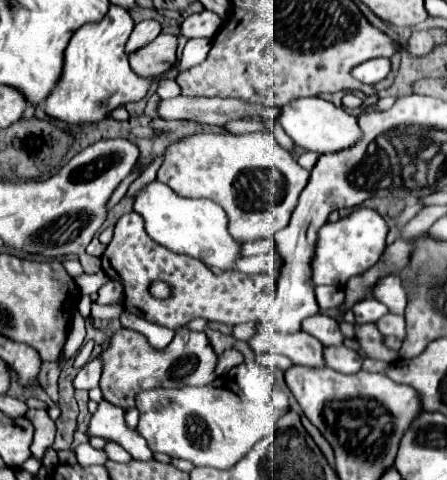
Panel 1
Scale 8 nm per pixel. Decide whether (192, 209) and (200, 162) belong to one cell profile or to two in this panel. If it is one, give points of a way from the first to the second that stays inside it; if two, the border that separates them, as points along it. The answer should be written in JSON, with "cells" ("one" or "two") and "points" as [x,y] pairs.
{"cells":"two","points":[[157,179],[172,188],[178,196],[195,199],[205,198],[216,202],[226,212],[228,232],[230,232],[234,240],[241,243]]}

